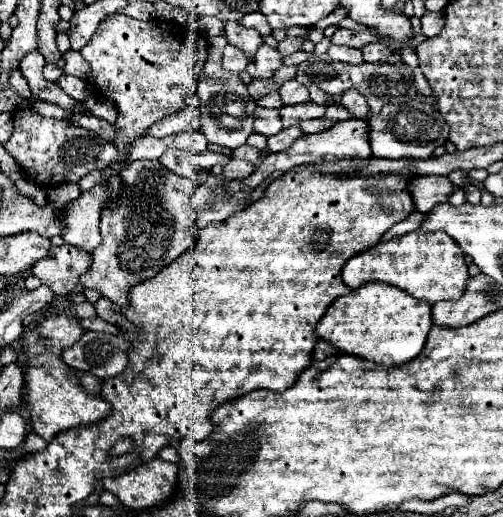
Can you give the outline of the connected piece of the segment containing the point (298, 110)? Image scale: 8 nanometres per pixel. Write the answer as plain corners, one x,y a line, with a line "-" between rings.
301,102
301,104
295,104
295,106
281,106
279,108
285,128
297,126
303,120
309,120
309,118
321,118
321,116
325,116
325,110
327,110
327,106
319,106
319,104
313,104
313,102

